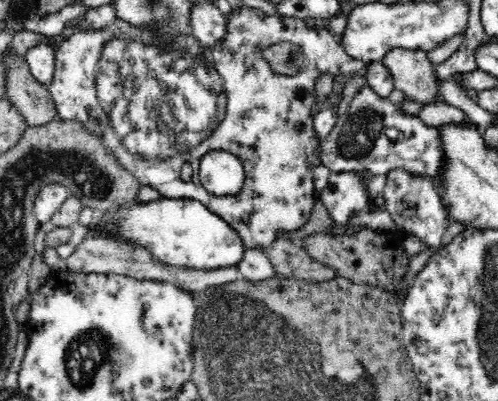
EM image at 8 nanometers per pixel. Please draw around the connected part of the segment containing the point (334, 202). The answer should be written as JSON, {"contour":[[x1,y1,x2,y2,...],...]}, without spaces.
{"contour":[[330,172,327,186,317,194,337,224,342,225,355,214,367,210,368,196,361,175,355,172]]}

